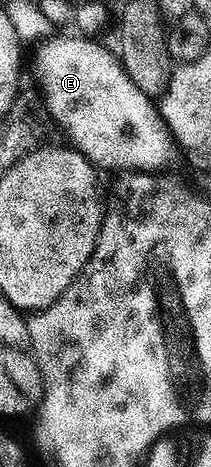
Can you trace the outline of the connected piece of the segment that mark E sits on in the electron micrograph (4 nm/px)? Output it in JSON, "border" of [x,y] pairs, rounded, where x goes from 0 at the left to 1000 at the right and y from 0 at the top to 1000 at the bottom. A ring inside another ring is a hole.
{"border":[[[251,75],[199,86],[180,94],[190,99],[156,131],[156,156],[204,203],[213,229],[256,263],[318,293],[313,304],[488,366],[507,362],[545,366],[540,370],[754,370],[787,364],[773,360],[858,332],[858,323],[739,218],[682,203],[678,195],[659,195],[659,186],[626,176],[540,111],[531,116],[445,81],[346,75]]]}

